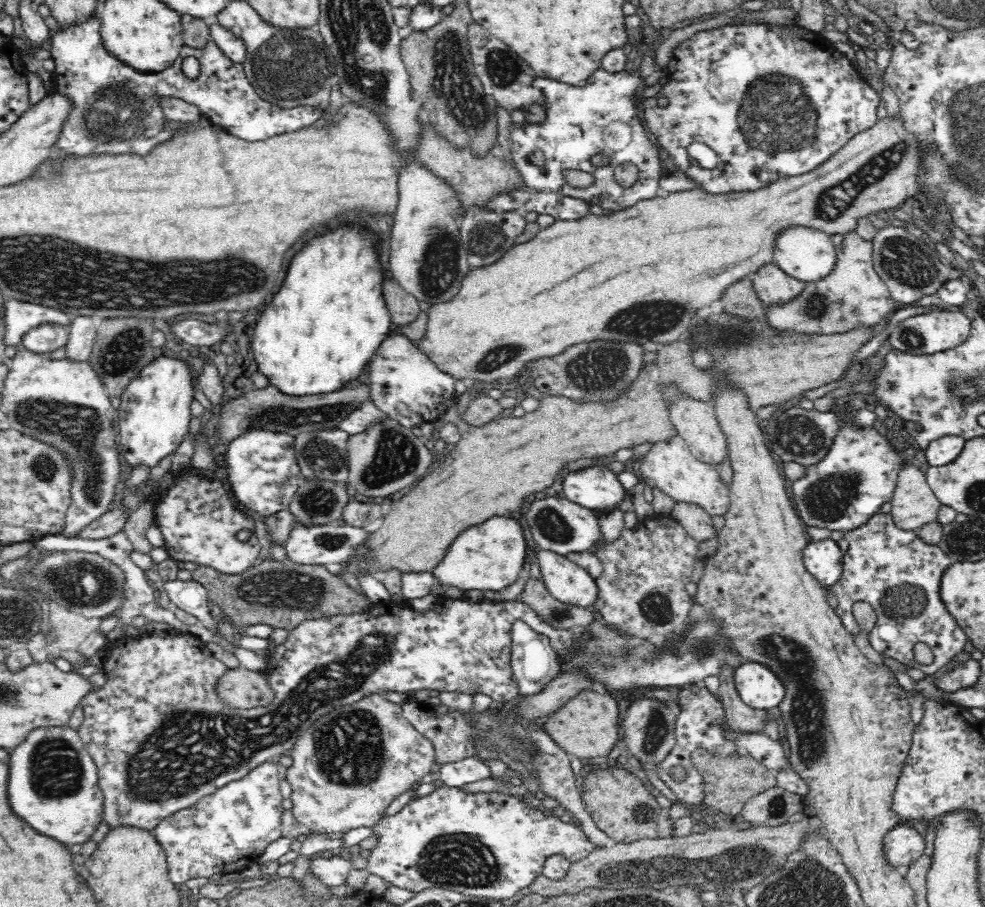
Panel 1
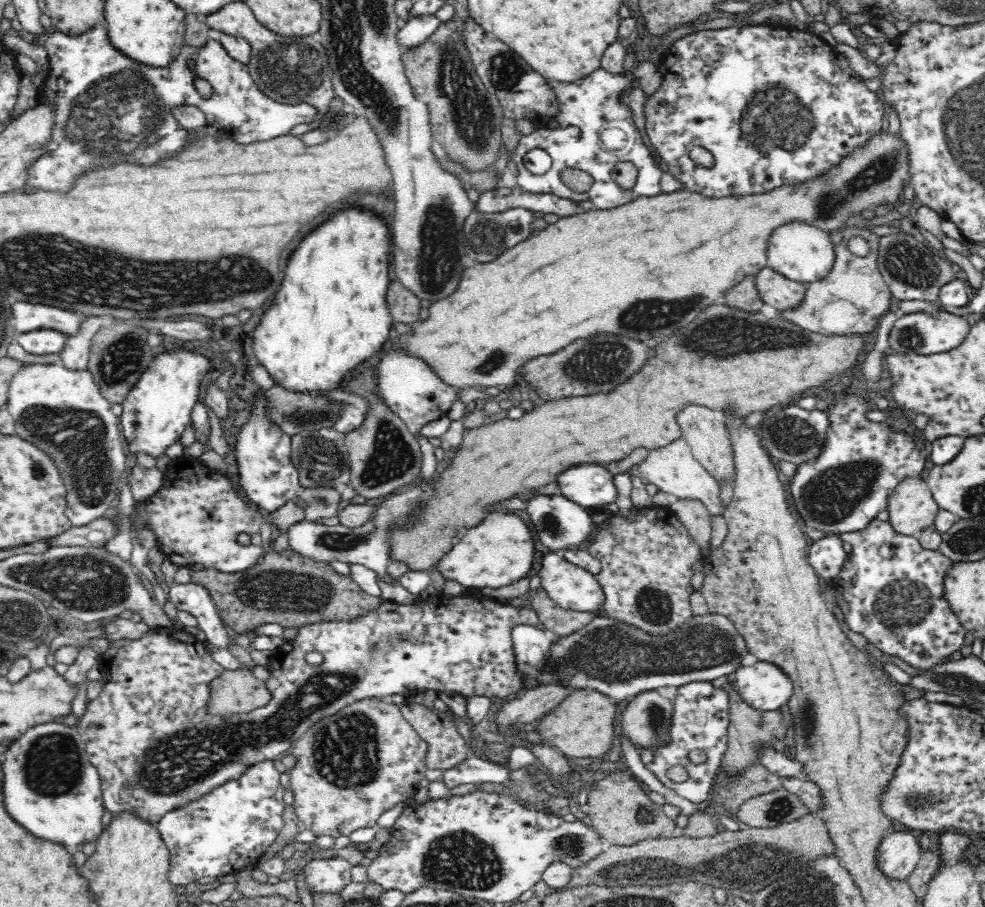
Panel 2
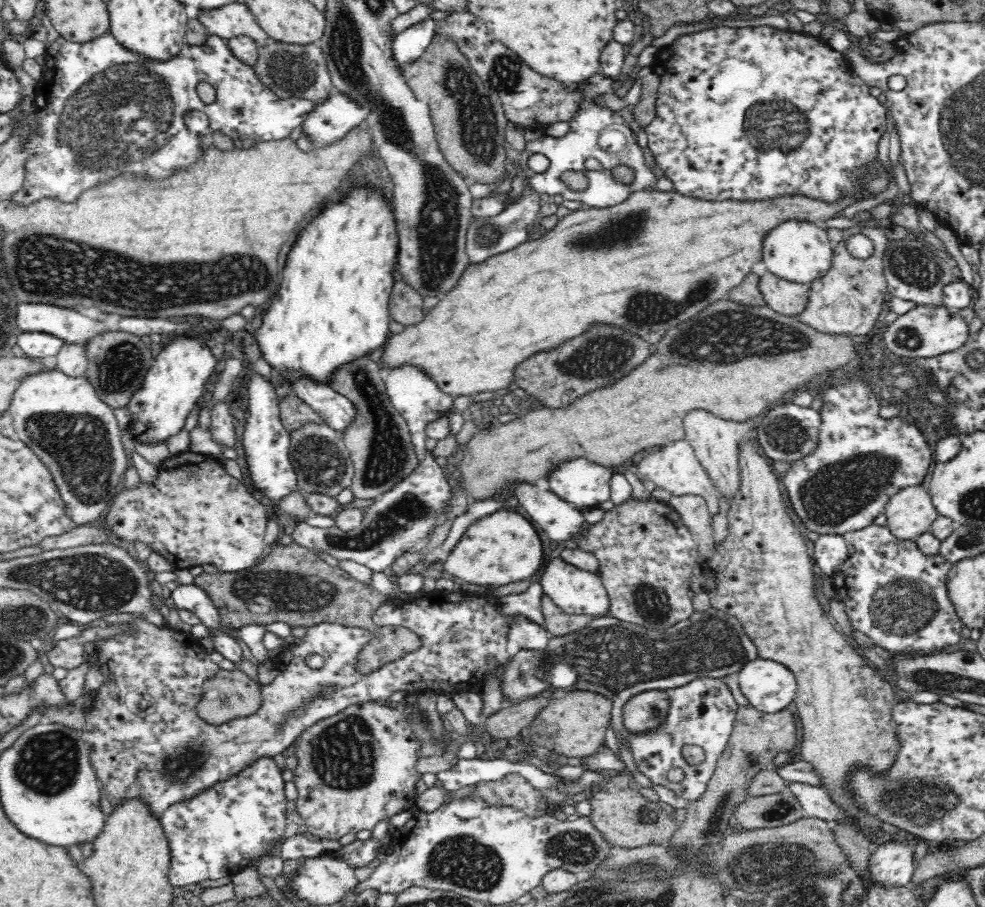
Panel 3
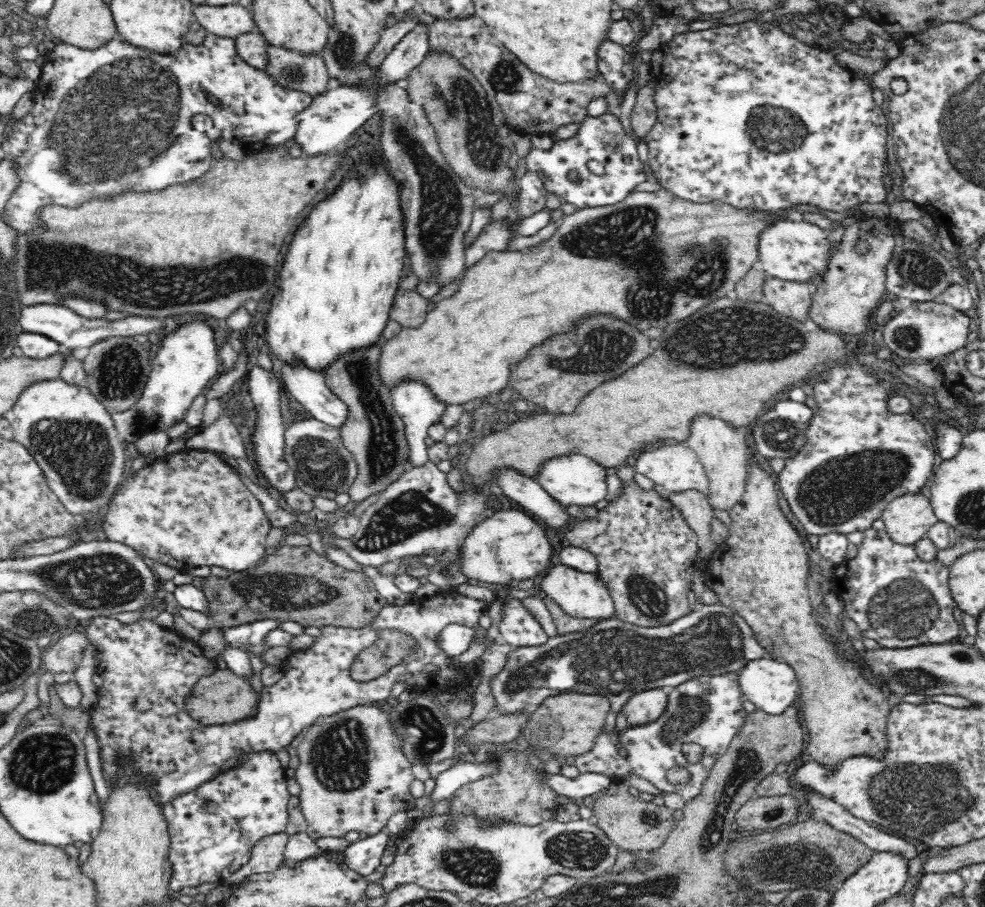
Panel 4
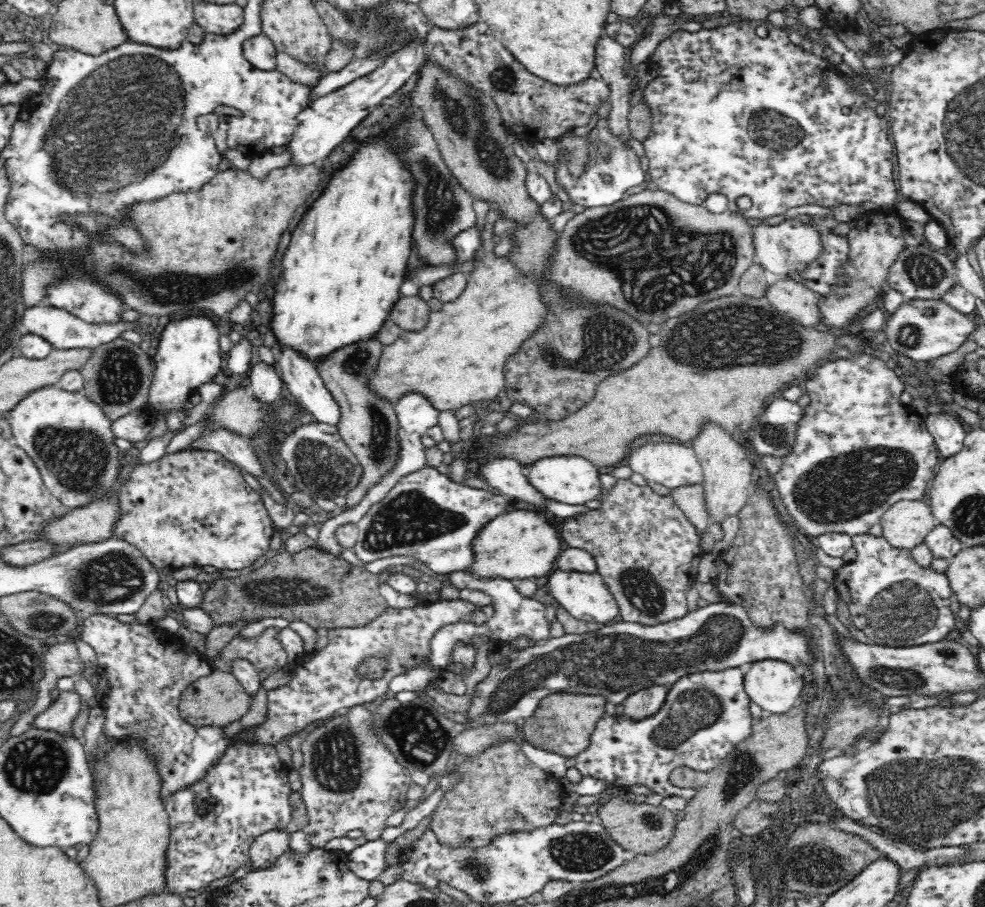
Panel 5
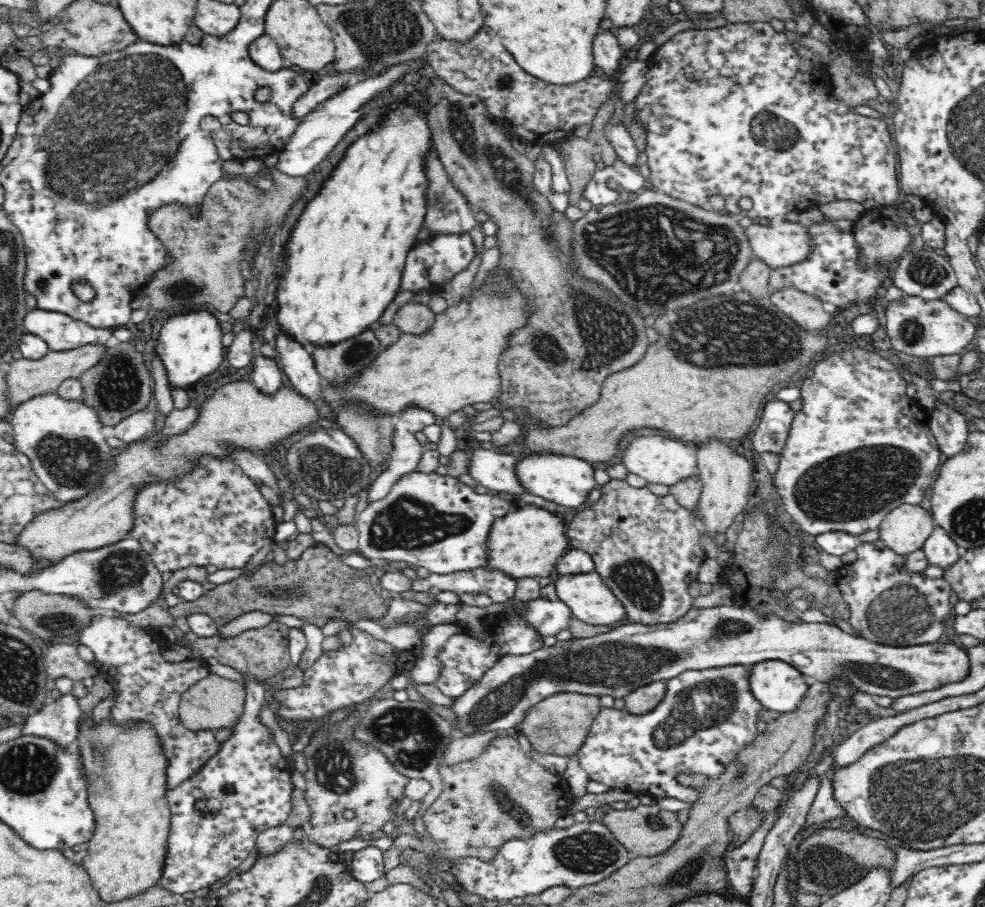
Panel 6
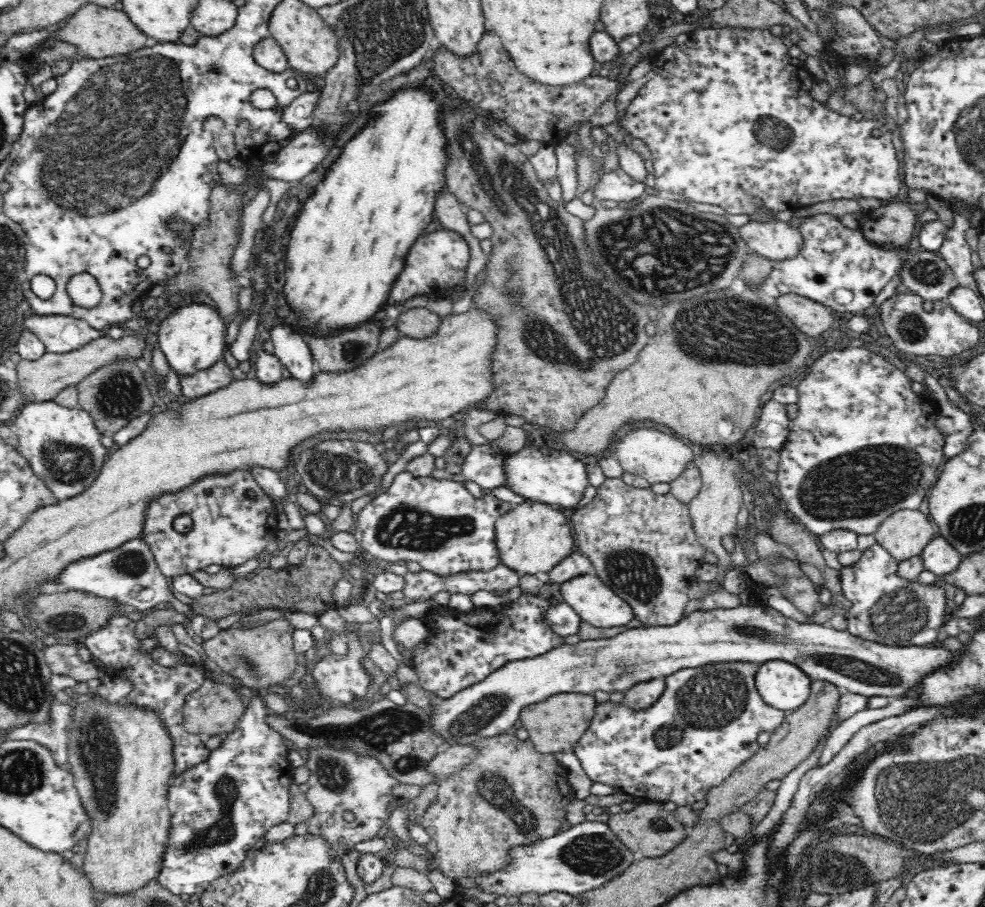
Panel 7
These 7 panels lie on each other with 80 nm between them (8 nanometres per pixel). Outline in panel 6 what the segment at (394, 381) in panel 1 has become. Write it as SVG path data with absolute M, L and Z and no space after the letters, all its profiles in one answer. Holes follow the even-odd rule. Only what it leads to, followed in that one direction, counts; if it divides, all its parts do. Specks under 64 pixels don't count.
M409 408L397 415L392 436L390 466L369 486L369 501L380 500L390 492L390 488L402 474L416 471L423 452L414 434L430 424L437 424L438 421L434 414L419 408Z

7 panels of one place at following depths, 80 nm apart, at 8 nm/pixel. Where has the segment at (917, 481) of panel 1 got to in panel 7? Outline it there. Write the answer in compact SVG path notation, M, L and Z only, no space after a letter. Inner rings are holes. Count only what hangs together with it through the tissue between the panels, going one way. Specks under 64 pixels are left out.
M919 509L899 510L886 517L873 536L898 563L906 562L921 556L924 547L934 540L932 524Z

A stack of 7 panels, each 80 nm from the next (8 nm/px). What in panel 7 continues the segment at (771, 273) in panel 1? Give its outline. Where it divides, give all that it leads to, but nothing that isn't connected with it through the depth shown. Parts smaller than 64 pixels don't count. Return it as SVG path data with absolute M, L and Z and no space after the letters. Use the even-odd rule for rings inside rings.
M787 294L779 296L776 302L782 313L808 338L820 336L832 326L834 316L831 314L831 309L814 300Z

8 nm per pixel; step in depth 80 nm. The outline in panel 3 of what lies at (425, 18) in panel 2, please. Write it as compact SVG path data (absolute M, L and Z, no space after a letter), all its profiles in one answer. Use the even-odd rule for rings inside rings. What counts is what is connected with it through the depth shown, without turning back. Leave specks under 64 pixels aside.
M428 18L410 25L393 38L391 46L397 70L403 73L408 64L414 64L425 54L435 36L436 21Z

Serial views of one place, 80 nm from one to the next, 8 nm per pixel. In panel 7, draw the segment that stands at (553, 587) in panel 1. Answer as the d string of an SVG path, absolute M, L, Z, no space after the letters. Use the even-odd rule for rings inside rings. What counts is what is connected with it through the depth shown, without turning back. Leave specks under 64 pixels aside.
M593 572L563 582L560 590L565 603L596 628L636 624L634 609Z

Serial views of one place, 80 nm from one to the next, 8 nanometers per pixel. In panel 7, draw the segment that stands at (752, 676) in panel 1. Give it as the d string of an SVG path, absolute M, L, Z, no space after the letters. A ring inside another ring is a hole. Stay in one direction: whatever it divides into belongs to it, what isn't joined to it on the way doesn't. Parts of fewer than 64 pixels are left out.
M770 660L760 664L755 681L766 704L791 712L808 700L813 679L789 661Z

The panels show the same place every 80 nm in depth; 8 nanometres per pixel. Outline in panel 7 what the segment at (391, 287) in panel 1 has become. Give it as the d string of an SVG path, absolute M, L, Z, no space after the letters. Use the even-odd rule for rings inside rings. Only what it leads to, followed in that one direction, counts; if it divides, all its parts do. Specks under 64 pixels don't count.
M411 308L400 314L396 329L403 336L422 340L438 331L441 322L442 318L427 308Z

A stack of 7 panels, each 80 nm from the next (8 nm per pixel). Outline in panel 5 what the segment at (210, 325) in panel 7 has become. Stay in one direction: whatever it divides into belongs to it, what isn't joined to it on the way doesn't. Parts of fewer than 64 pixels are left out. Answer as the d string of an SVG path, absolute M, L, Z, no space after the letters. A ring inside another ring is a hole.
M204 315L172 320L168 326L163 327L164 332L160 332L152 352L153 381L149 386L147 402L147 410L152 415L182 409L184 402L189 400L204 382L222 377L222 350L218 344L220 333L217 327L211 318Z

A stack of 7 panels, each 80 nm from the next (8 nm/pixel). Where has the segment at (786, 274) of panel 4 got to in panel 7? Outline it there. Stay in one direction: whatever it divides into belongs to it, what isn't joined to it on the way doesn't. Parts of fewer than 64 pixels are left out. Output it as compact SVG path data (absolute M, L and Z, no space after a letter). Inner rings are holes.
M771 219L769 221L738 220L738 232L750 252L765 256L768 260L778 261L794 258L802 248L802 235L798 227L790 226L786 221Z

